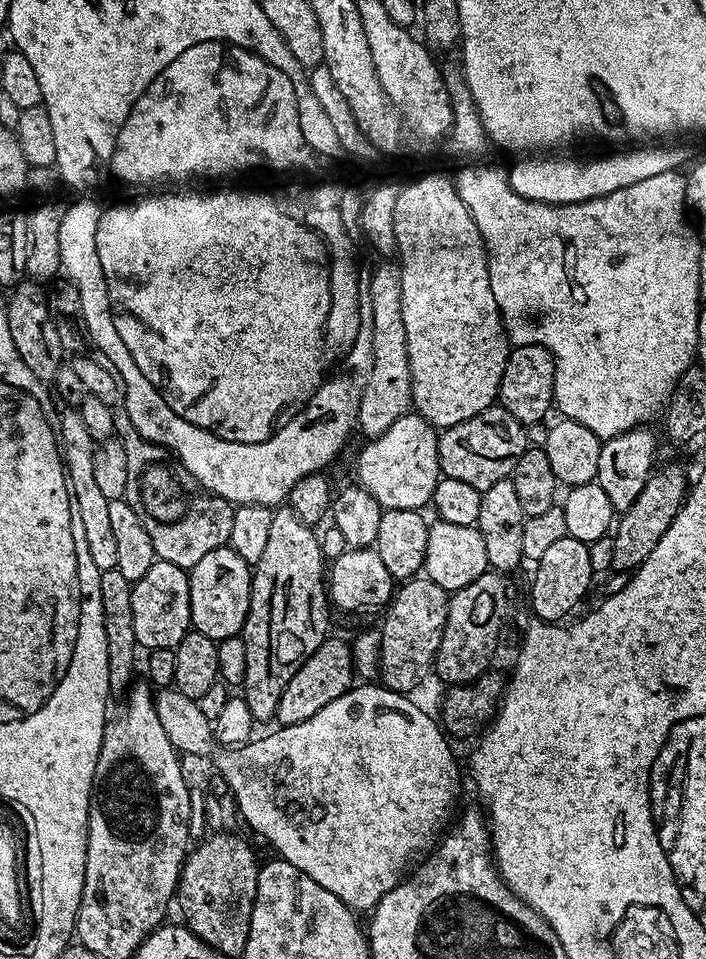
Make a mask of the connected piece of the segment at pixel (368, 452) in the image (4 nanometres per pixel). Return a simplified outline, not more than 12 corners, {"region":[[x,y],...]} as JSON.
{"region":[[398,418],[360,452],[381,508],[420,510],[442,478],[437,429]]}

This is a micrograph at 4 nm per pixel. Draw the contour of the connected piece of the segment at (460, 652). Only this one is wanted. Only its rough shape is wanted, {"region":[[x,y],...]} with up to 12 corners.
{"region":[[483,572],[451,593],[434,676],[472,684],[493,667],[512,584]]}

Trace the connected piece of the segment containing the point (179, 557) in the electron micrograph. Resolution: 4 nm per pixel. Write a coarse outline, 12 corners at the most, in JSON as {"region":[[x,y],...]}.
{"region":[[135,492],[132,509],[156,559],[191,570],[225,547],[233,501],[196,492]]}

